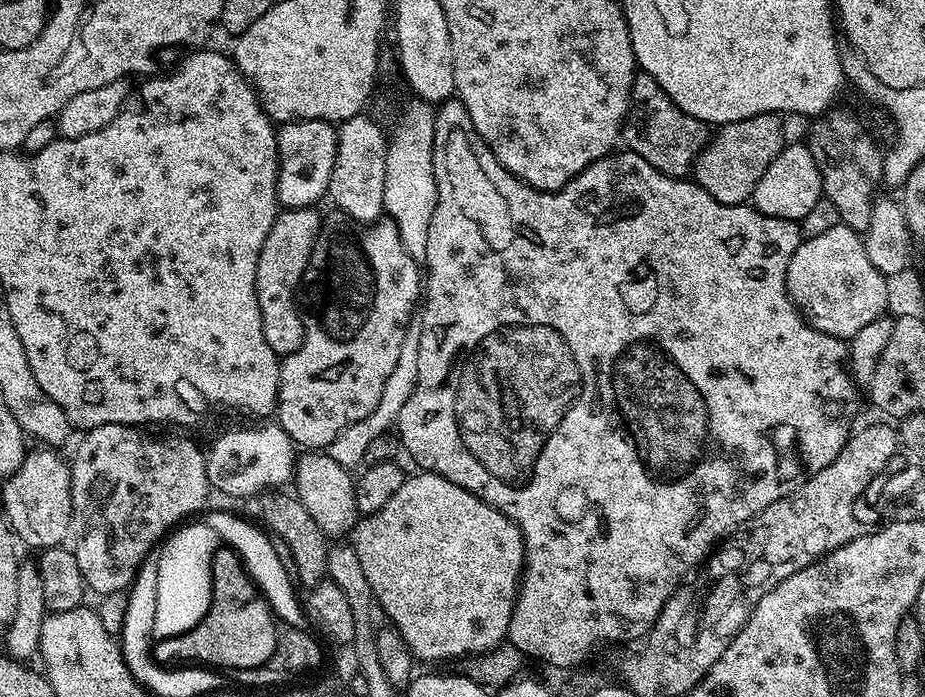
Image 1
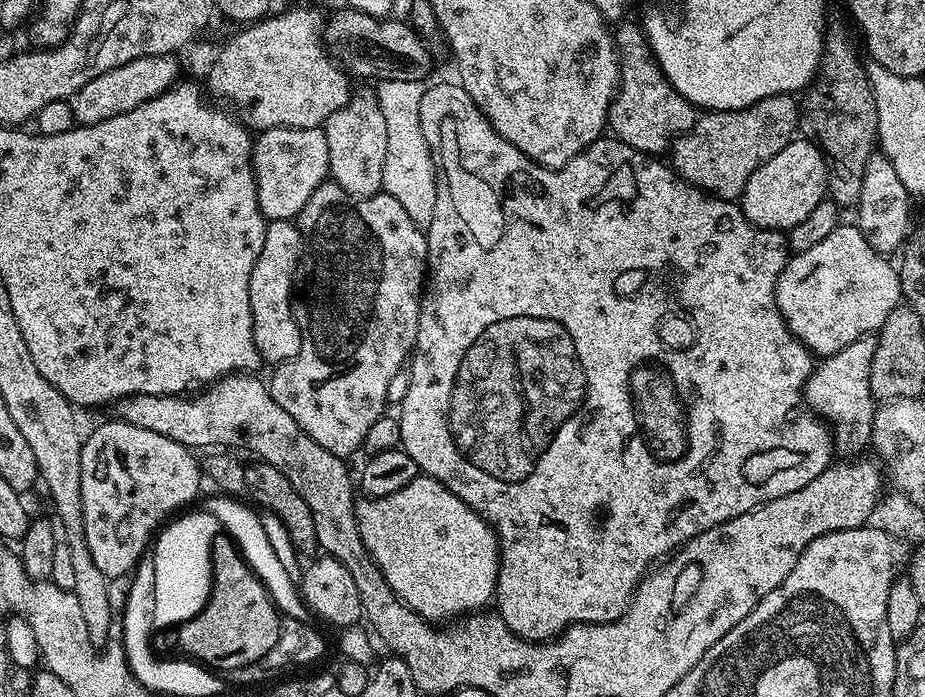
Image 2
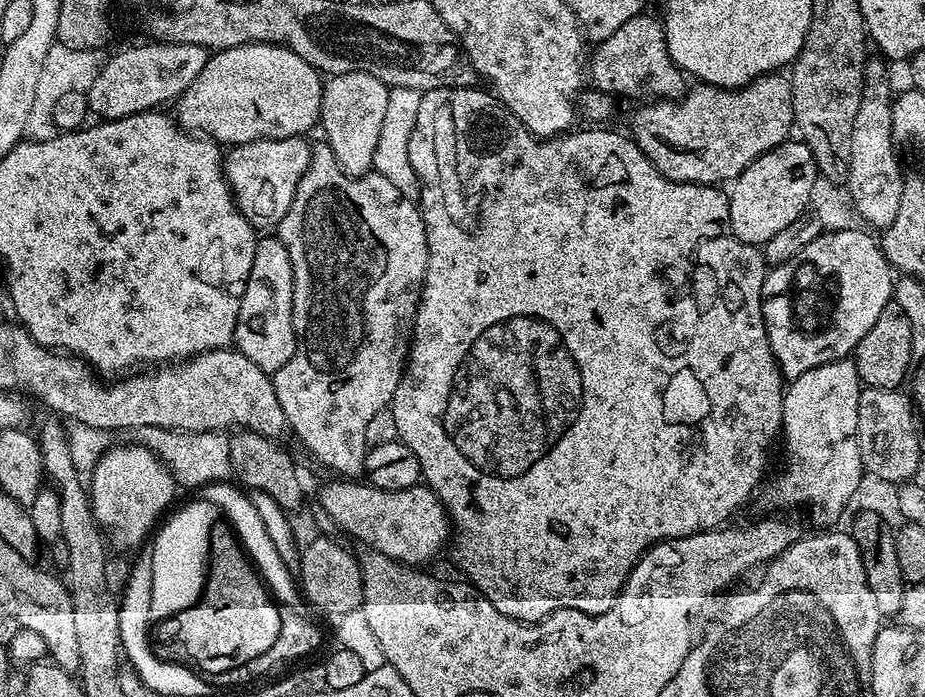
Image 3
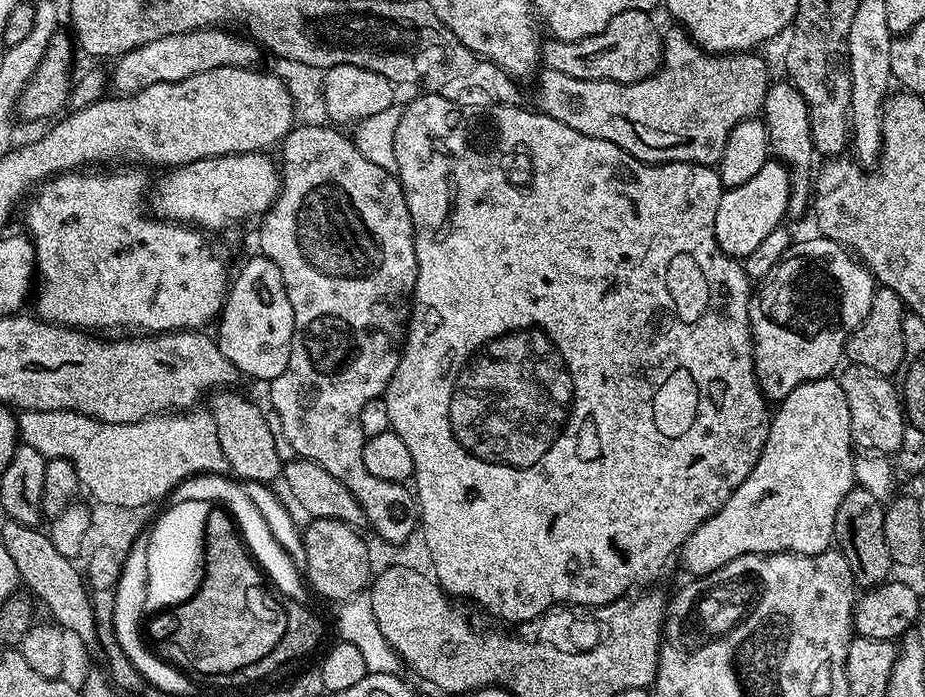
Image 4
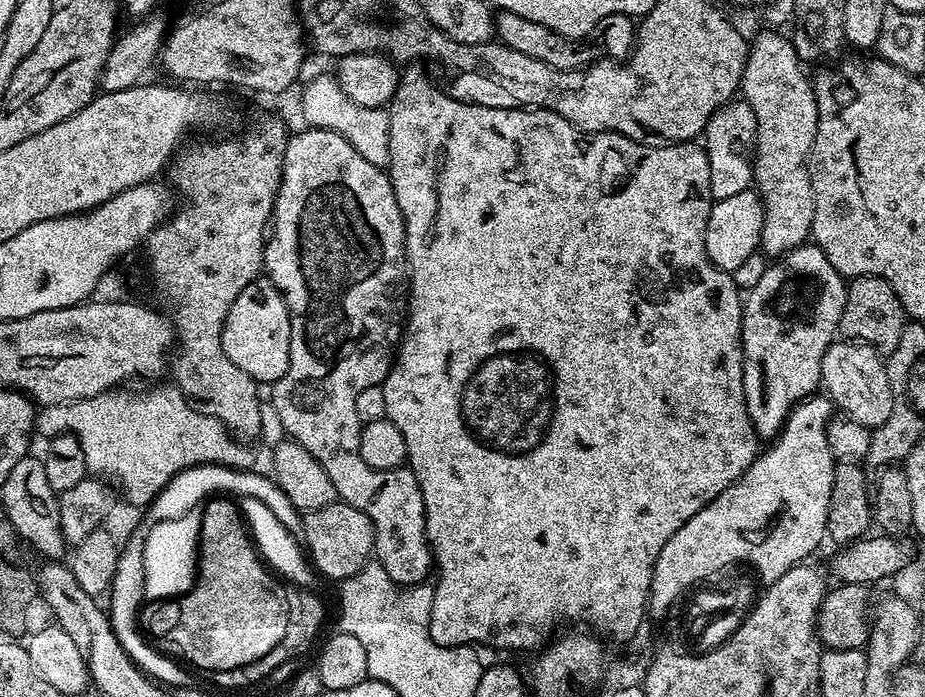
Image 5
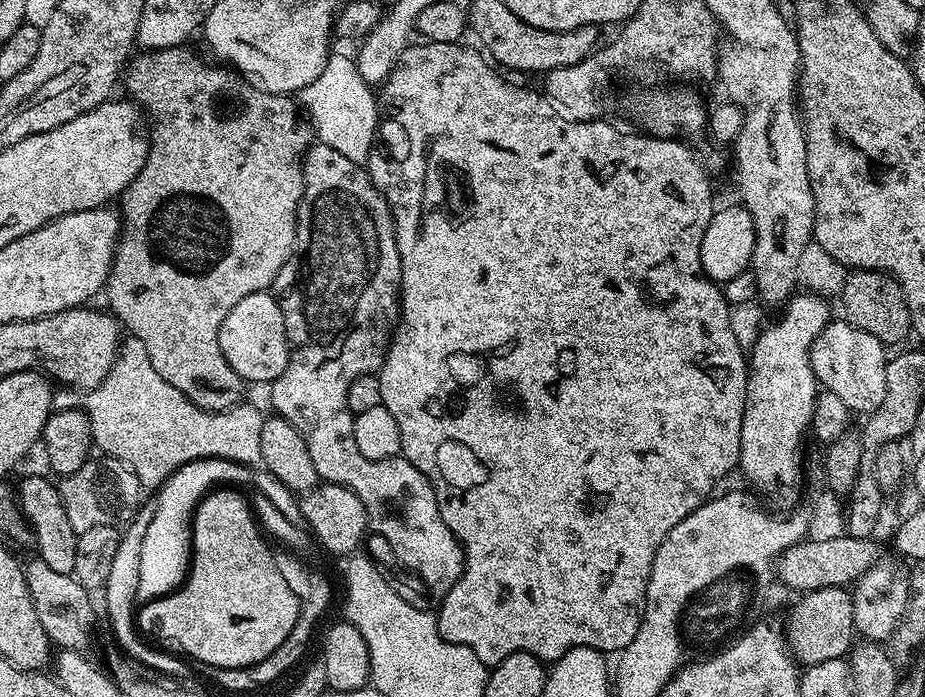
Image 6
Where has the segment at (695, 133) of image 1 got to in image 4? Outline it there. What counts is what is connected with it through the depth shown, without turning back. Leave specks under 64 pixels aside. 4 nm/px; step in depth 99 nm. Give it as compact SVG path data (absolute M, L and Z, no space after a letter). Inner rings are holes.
M622 10L610 18L606 30L581 40L548 38L542 44L542 62L547 68L570 74L570 78L609 80L619 84L633 84L650 78L660 69L664 58L664 37L656 29L653 17L642 10Z

